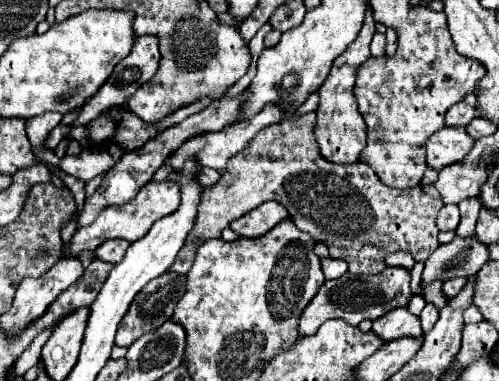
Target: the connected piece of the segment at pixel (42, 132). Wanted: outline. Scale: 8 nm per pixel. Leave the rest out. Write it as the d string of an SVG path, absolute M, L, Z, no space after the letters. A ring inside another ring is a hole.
M48 112L44 116L34 116L32 120L26 120L28 124L28 139L32 144L32 152L36 154L38 158L42 158L53 166L58 166L61 159L55 155L54 151L46 148L46 139L50 130L56 128L60 124L62 116L60 114L54 114L54 112Z

